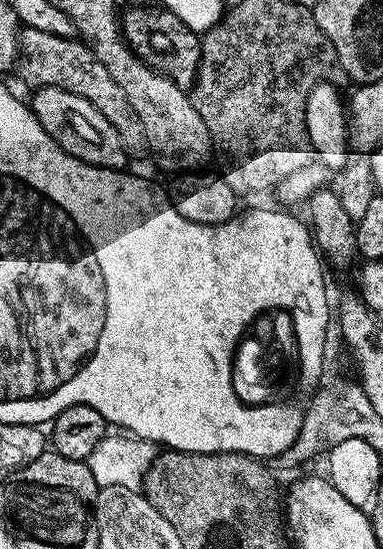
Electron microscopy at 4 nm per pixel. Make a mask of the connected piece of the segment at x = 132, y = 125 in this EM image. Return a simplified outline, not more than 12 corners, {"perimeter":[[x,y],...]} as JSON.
{"perimeter":[[23,27],[17,75],[88,98],[147,153],[139,115],[81,39]]}

